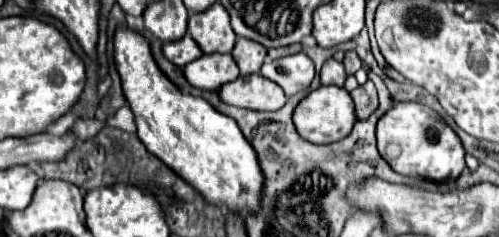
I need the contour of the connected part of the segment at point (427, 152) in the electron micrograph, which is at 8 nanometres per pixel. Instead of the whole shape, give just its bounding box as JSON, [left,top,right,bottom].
[376,101,466,181]

